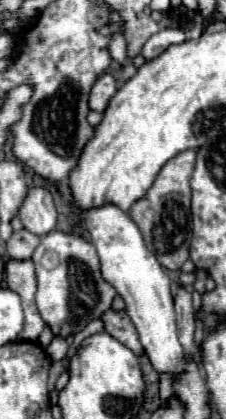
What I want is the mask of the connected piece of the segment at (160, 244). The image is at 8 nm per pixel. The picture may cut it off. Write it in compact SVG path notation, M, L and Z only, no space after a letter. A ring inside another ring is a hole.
M184 150L168 160L156 176L150 190L132 204L130 212L138 224L148 250L152 250L158 262L168 270L180 270L188 260L188 248L192 238L192 214L190 214L190 176L194 172L196 152Z

